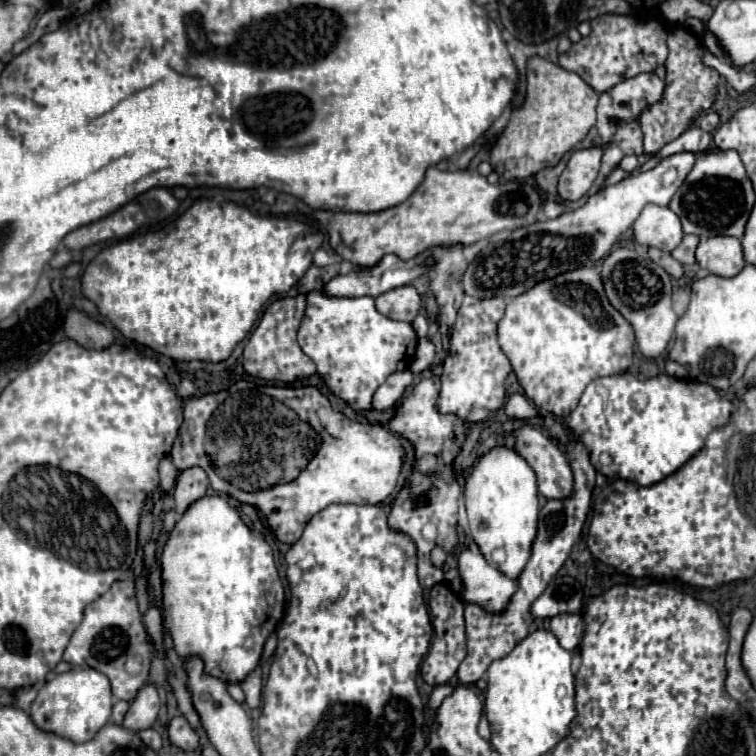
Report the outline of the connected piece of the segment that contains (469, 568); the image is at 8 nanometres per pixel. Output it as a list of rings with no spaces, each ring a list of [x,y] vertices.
[[[463,549],[459,553],[459,575],[461,575],[461,597],[465,603],[479,605],[487,613],[503,613],[513,595],[517,593],[517,581],[505,577],[493,569],[483,555]]]

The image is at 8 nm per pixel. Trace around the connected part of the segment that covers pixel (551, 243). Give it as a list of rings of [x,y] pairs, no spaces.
[[[693,153],[671,155],[647,173],[633,175],[629,179],[619,181],[617,185],[597,191],[587,199],[583,207],[575,211],[563,213],[557,219],[537,221],[531,227],[517,229],[505,241],[491,243],[467,267],[463,275],[465,293],[477,299],[485,299],[491,295],[515,297],[543,279],[553,279],[563,271],[573,271],[603,259],[611,251],[613,243],[621,237],[621,233],[635,223],[645,205],[649,203],[661,207],[669,205],[671,197],[683,185],[685,177],[693,169],[693,163],[695,163]]]

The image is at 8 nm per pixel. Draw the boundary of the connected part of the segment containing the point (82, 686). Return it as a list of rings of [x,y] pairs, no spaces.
[[[79,669],[55,675],[41,689],[37,699],[31,705],[31,719],[37,727],[45,731],[53,731],[65,739],[75,743],[91,741],[97,731],[109,721],[113,707],[113,695],[109,679],[95,669]]]

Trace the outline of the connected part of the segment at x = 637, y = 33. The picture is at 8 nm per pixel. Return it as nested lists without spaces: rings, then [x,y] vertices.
[[[599,15],[591,21],[591,33],[559,55],[559,65],[565,71],[577,73],[597,93],[603,93],[639,73],[655,71],[657,65],[665,63],[667,53],[667,31],[659,21],[639,21],[629,15]]]

